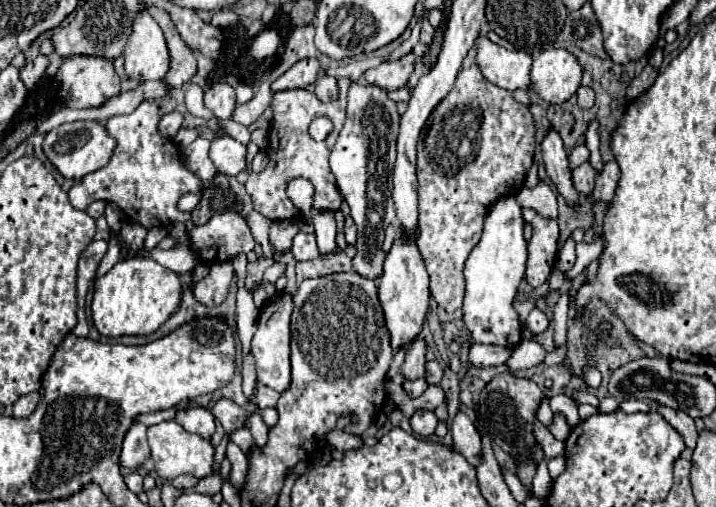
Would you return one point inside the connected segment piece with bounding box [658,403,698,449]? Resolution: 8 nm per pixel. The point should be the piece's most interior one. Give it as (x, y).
(681, 422)

